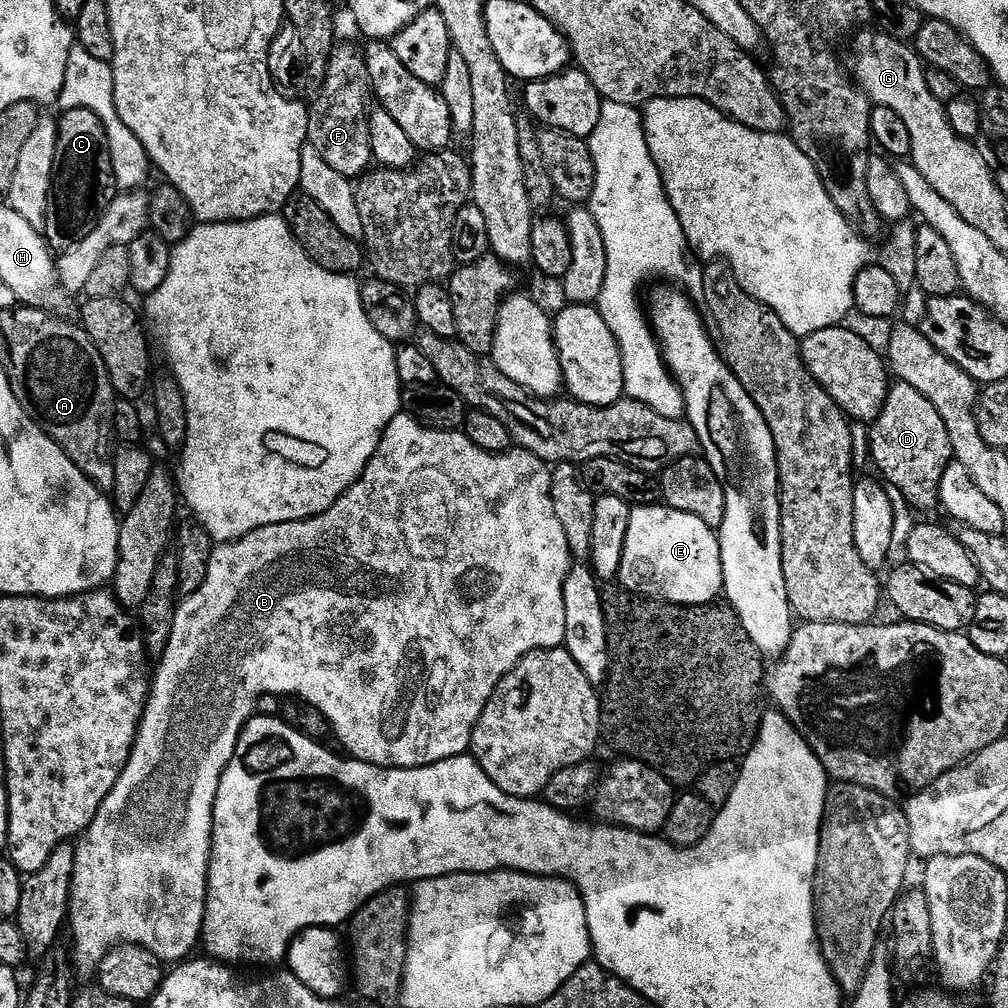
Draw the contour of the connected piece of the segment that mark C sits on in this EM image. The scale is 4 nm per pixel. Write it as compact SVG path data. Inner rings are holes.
M69 108L63 115L64 117L58 121L58 150L54 162L55 175L52 178L50 204L53 209L69 208L65 216L48 215L43 231L49 245L56 250L63 250L82 242L82 238L86 238L86 234L90 234L90 230L94 230L94 226L102 218L104 213L102 206L107 206L118 195L114 166L112 165L113 145L108 144L110 133L105 130L104 123L98 118L98 114L94 114L88 108Z

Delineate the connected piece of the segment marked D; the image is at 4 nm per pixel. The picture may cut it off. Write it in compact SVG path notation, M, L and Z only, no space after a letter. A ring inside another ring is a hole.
M896 382L888 389L888 396L880 413L870 424L870 460L876 468L913 504L916 508L936 508L940 502L940 483L946 466L953 463L954 457L950 446L950 434L942 414L934 410L930 398L920 396L914 386Z

